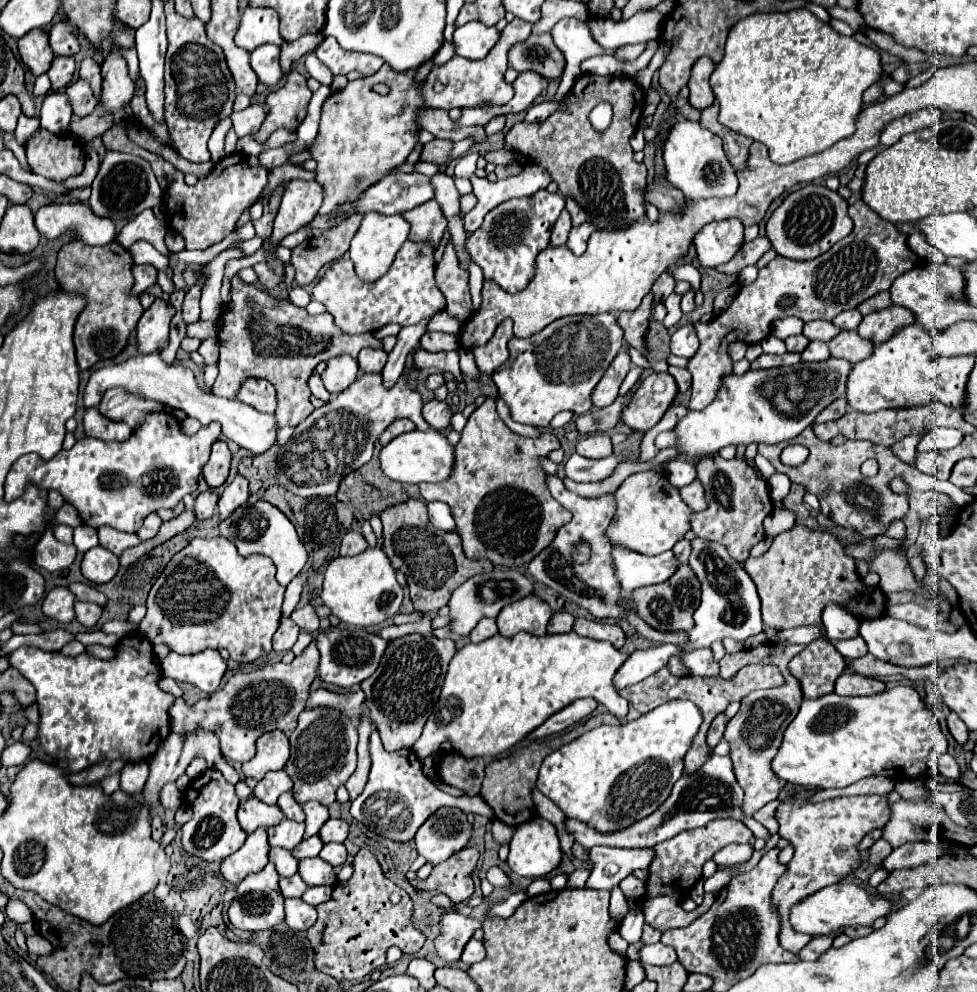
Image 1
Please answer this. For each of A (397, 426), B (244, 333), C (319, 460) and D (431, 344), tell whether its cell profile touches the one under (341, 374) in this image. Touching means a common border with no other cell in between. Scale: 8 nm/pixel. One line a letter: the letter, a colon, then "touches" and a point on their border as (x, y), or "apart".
A: apart
B: touches (340, 355)
C: touches (348, 387)
D: apart

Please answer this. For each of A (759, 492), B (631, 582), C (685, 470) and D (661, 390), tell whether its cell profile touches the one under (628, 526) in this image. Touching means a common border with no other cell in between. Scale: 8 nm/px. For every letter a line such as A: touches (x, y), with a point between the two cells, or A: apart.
A: touches (688, 520)
B: touches (641, 553)
C: touches (670, 480)
D: apart

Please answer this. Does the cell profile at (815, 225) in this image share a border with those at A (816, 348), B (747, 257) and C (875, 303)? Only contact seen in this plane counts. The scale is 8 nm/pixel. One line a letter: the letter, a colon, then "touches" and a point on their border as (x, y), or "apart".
A: apart
B: touches (769, 241)
C: apart

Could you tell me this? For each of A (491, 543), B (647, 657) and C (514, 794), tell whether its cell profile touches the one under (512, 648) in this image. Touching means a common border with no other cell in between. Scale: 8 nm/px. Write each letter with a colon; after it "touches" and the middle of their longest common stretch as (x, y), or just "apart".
A: apart
B: touches (614, 675)
C: touches (614, 716)

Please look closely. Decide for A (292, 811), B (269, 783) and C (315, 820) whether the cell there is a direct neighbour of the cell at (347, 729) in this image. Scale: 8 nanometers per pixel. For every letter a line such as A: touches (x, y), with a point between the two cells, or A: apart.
A: touches (295, 798)
B: touches (289, 777)
C: touches (317, 801)

